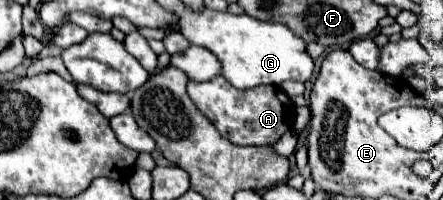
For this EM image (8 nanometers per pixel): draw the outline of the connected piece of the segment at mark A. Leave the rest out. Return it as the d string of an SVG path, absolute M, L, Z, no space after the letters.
M224 78L208 82L188 82L188 94L196 108L218 128L218 132L238 146L270 146L292 130L296 106L290 96L276 86L258 86L256 90L236 90Z

